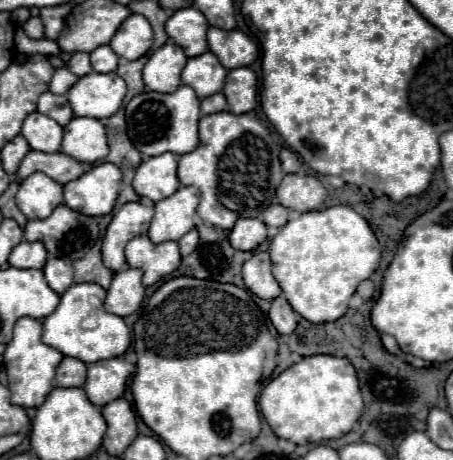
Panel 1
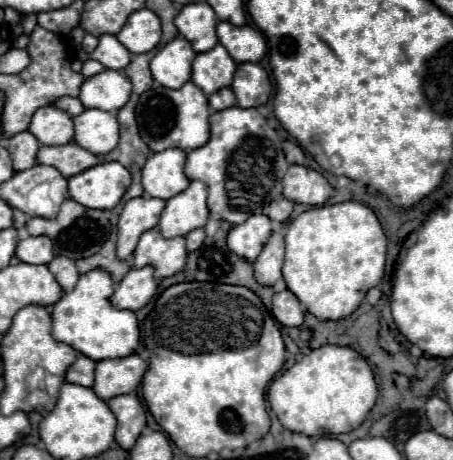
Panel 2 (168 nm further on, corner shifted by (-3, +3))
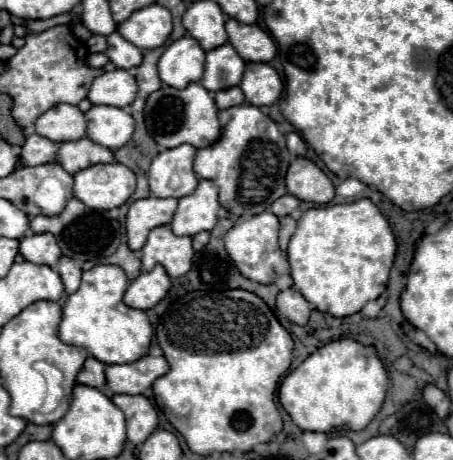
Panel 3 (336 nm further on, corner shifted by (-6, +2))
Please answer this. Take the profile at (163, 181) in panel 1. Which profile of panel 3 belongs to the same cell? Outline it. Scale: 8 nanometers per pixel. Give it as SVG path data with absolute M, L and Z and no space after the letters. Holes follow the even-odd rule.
M178 145L158 153L148 171L152 195L176 199L190 195L198 185L198 177L192 169L194 155L196 149L192 145Z

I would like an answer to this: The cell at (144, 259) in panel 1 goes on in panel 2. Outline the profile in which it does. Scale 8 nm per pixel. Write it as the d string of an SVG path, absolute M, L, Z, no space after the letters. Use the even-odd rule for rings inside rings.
M157 228L141 234L135 254L133 254L133 266L135 268L153 266L157 278L177 274L179 270L185 268L185 260L187 260L185 240L183 238L165 240L157 232Z

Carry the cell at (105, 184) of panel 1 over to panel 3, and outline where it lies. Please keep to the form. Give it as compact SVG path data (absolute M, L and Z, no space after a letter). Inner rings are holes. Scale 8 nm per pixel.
M98 163L74 175L74 195L90 209L124 205L136 189L136 175L122 163Z

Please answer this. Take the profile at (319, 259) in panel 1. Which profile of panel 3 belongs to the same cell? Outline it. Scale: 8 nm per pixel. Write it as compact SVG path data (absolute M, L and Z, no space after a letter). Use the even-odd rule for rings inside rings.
M370 199L308 209L300 217L296 233L292 235L288 245L288 259L296 289L300 289L300 293L304 293L304 299L310 301L318 311L330 313L334 317L346 317L358 313L368 301L376 299L386 289L394 255L396 255L394 233L386 217Z

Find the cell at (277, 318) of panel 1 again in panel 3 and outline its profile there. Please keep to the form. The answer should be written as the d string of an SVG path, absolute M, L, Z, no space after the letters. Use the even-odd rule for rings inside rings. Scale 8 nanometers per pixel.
M294 287L290 289L284 289L278 293L278 299L276 299L276 307L278 307L278 313L286 319L290 319L292 323L296 325L306 325L308 319L310 319L310 303L302 297L302 293Z

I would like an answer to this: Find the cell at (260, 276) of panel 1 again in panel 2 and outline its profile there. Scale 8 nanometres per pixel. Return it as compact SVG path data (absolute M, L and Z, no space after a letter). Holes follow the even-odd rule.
M275 230L259 258L253 262L253 276L261 286L273 286L281 278L283 252L283 232Z

